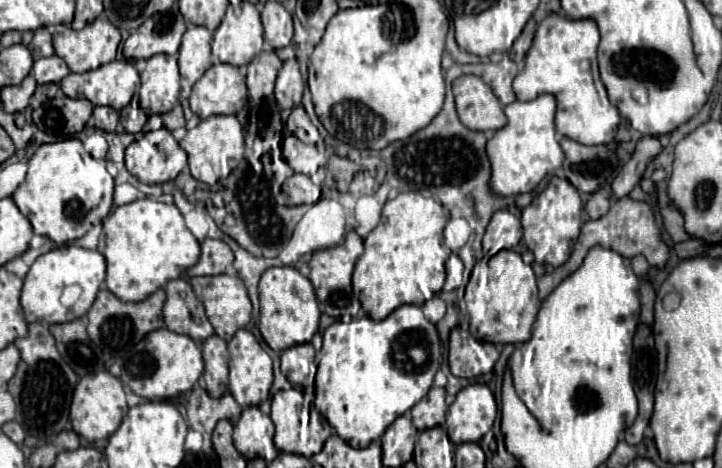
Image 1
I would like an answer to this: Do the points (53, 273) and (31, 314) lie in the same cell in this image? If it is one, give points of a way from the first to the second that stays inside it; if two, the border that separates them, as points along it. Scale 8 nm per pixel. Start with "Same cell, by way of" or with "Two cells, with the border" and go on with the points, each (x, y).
Same cell, by way of (32, 302)

